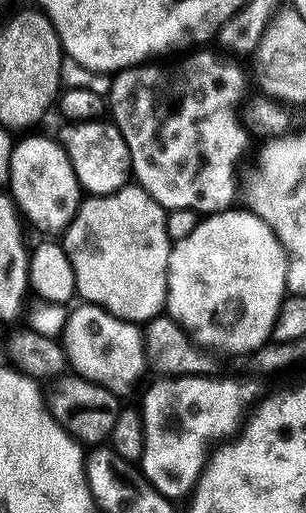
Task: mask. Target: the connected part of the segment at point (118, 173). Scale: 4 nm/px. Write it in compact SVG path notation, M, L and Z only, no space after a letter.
M87 119L84 123L67 123L64 128L61 134L63 148L73 165L73 173L77 173L80 188L88 196L108 195L128 186L132 178L129 145L125 145L125 137L121 137L114 123Z

